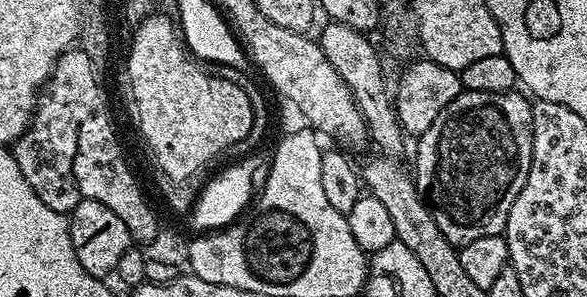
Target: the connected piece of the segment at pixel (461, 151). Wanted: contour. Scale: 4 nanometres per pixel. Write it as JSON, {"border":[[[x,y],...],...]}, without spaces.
{"border":[[[460,90],[457,98],[437,114],[433,126],[418,137],[413,167],[415,189],[450,244],[462,246],[477,238],[506,233],[509,210],[513,210],[513,202],[517,202],[517,194],[529,178],[533,154],[531,105],[532,101],[519,90]]]}

